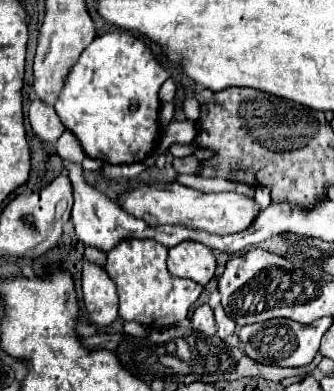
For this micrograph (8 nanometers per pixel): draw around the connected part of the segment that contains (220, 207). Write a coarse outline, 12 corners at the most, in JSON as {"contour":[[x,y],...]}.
{"contour":[[179,183],[139,185],[117,197],[147,225],[213,235],[245,231],[257,217],[239,193]]}

